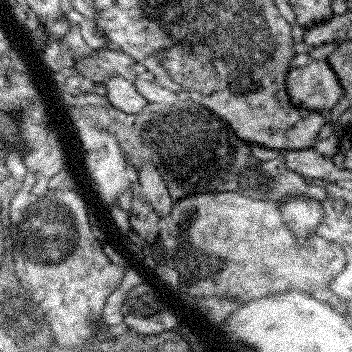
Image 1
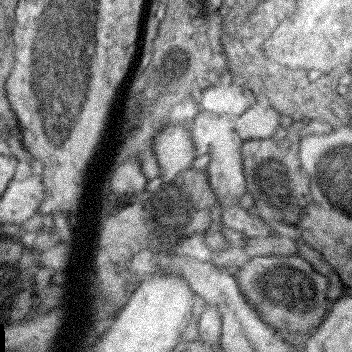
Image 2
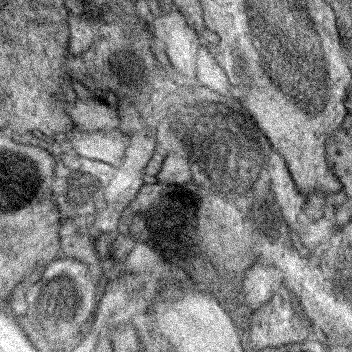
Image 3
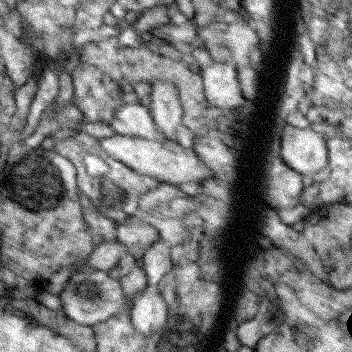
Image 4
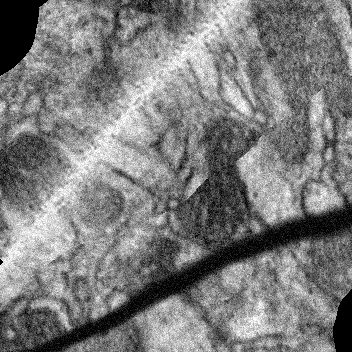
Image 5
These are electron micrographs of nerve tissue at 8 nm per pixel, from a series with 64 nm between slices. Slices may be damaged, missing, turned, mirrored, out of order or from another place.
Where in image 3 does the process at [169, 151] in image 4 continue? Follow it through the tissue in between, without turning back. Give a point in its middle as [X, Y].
[106, 147]

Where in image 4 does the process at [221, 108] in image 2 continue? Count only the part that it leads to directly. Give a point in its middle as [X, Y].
[133, 121]

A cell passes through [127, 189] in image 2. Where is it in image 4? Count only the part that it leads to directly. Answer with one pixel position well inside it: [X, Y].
[210, 151]

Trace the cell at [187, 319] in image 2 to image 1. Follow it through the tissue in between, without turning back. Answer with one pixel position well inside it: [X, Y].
[317, 340]

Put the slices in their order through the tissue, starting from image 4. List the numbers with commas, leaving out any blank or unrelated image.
4, 1, 5, 3, 2

